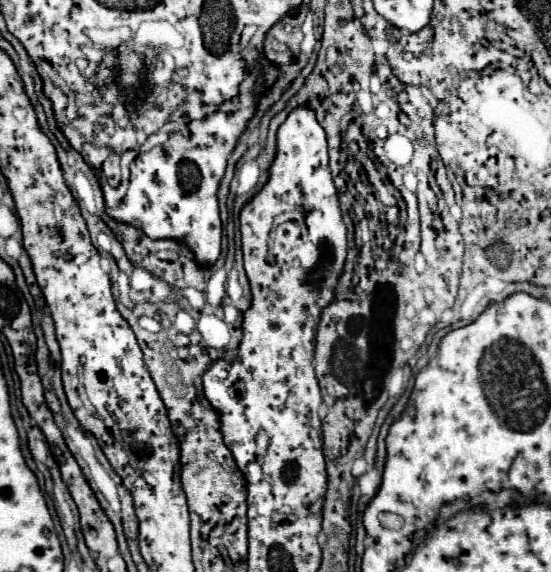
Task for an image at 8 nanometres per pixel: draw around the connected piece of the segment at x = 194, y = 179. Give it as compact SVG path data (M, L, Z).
M246 64L246 66L245 66L245 68L246 68L246 70L247 70L247 71L248 71L248 72L249 72L249 73L248 73L248 75L247 75L247 76L246 76L246 78L245 78L245 79L244 79L244 80L243 80L243 81L242 81L242 83L241 83L241 84L240 84L240 87L239 87L239 94L240 94L240 95L239 95L239 102L241 102L241 103L237 103L237 104L233 104L233 103L224 103L224 111L215 111L215 113L214 113L214 111L213 111L213 110L214 110L214 109L213 109L213 108L212 108L212 107L211 107L211 106L210 106L210 107L209 107L209 106L208 106L208 105L206 105L206 104L204 104L204 103L203 103L203 102L202 102L202 99L201 99L201 92L199 92L199 91L195 91L195 92L194 92L194 93L192 93L192 94L190 94L190 95L189 95L189 96L188 96L188 97L187 97L187 98L186 98L186 99L185 99L185 100L184 100L184 101L183 101L183 102L182 102L182 103L181 103L181 104L180 104L180 105L179 105L179 106L178 106L178 107L177 107L177 109L176 109L176 110L175 110L175 111L174 111L174 112L173 112L173 113L172 113L172 114L171 114L171 116L170 116L170 118L169 118L169 120L168 120L168 122L167 122L167 124L166 124L166 125L164 125L164 126L163 126L163 127L162 127L162 128L161 128L161 129L159 129L159 130L158 130L158 131L157 131L157 132L156 132L156 133L155 133L155 134L154 134L154 135L152 135L152 136L150 136L150 137L149 137L149 138L148 138L148 140L147 140L147 141L146 141L146 143L145 143L145 153L140 153L140 152L141 152L141 150L138 150L138 152L137 152L137 151L135 151L135 157L133 157L133 160L134 160L134 159L135 159L135 161L133 161L133 163L129 163L129 167L127 167L127 169L125 169L125 165L121 165L121 160L120 160L120 166L121 166L121 171L122 171L122 179L121 179L121 173L105 173L105 171L101 171L101 167L99 167L99 171L97 171L97 169L95 169L95 167L91 167L91 168L93 168L93 169L94 169L94 170L95 170L95 172L96 172L96 175L97 175L97 177L98 177L98 178L99 178L99 180L100 180L100 184L101 184L101 188L102 188L102 193L103 193L103 197L104 197L104 201L105 201L105 205L106 205L106 207L107 207L107 213L109 213L109 215L111 215L111 217L113 217L113 219L117 219L117 221L121 221L121 223L131 223L131 221L133 221L133 219L139 219L139 221L141 221L141 223L143 223L143 233L145 233L145 235L147 235L147 237L149 237L149 239L181 239L181 241L185 241L185 243L187 243L187 245L189 245L189 247L191 247L191 249L193 249L193 253L195 253L195 257L197 257L197 261L199 261L199 263L201 263L201 265L205 265L205 267L209 267L209 265L213 265L213 263L215 263L215 261L217 261L217 257L219 257L219 253L221 253L221 219L219 219L219 207L217 207L217 187L219 187L219 181L221 181L221 177L223 177L223 173L225 173L225 165L227 165L227 157L229 157L229 153L231 153L231 151L233 151L233 149L235 149L235 143L237 143L237 137L239 137L239 135L241 135L241 133L243 133L243 131L245 131L245 125L247 125L247 121L249 121L249 119L251 119L251 117L253 117L253 113L255 113L255 107L250 107L250 106L252 106L252 105L253 105L253 104L254 104L254 103L256 103L256 101L257 101L257 97L258 97L258 95L259 95L259 94L260 94L260 93L261 93L261 92L262 92L262 91L263 91L263 90L264 90L264 87L263 87L263 84L262 84L262 83L261 83L261 82L258 82L258 81L255 81L255 80L254 80L254 79L255 79L255 75L254 75L254 74L253 74L253 75L252 75L252 74L251 74L251 73L250 73L250 69L249 69L249 67L248 67L248 65L247 65L247 64Z

